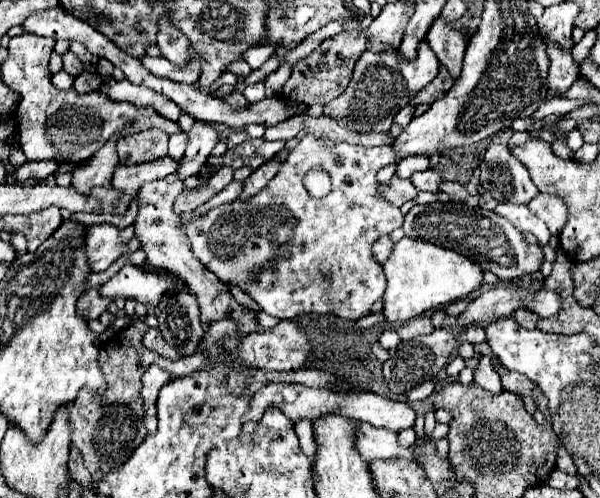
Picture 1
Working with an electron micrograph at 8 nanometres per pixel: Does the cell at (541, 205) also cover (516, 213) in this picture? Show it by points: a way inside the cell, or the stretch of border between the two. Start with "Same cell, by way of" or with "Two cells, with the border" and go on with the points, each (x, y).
Two cells, with the border (528, 205), (530, 212), (538, 216), (538, 218), (541, 218), (548, 225), (548, 230), (550, 231), (551, 235)

